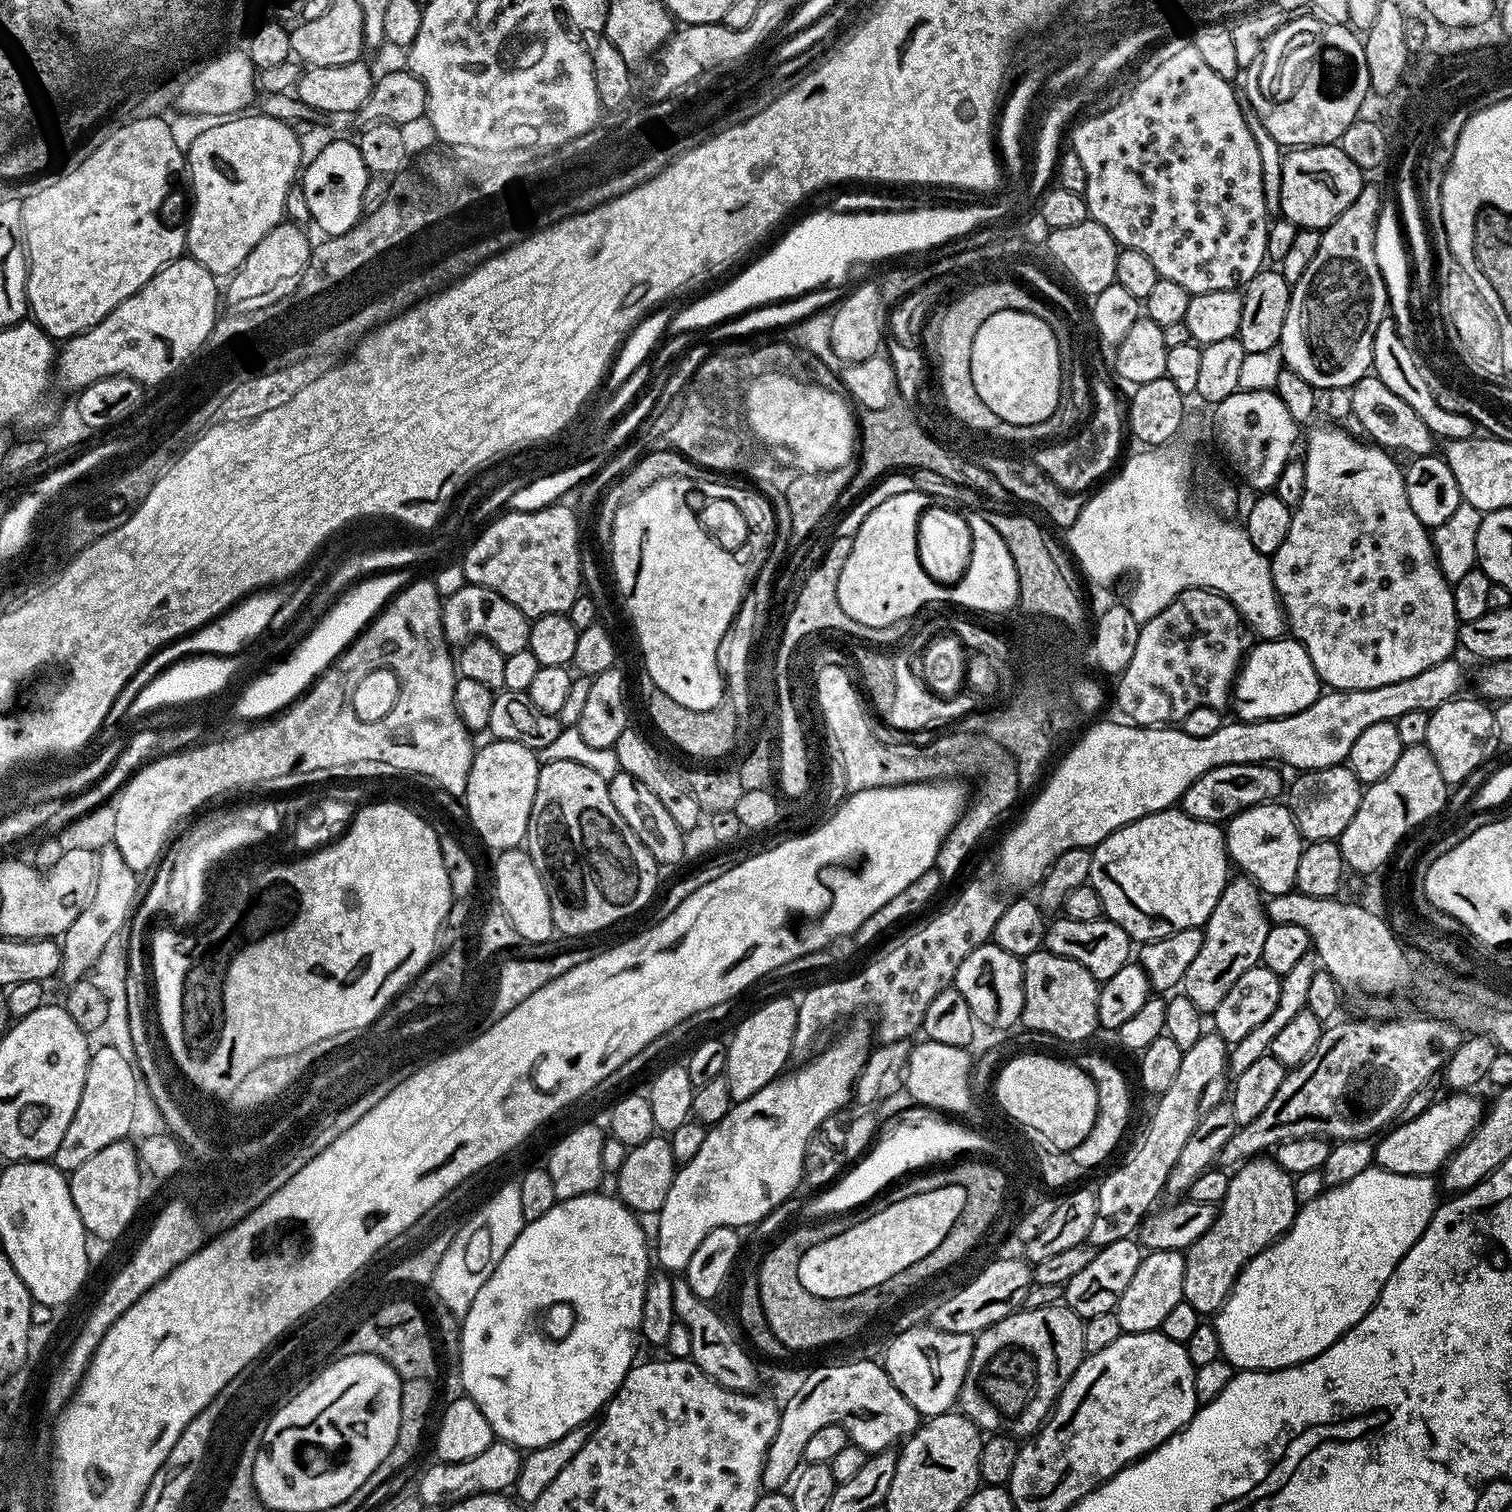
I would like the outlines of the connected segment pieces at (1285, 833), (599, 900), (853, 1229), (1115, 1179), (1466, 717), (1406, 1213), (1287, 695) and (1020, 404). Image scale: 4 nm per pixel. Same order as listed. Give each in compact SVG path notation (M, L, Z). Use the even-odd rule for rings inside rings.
M1269 802L1256 804L1253 808L1241 808L1240 813L1233 816L1226 824L1226 839L1228 841L1228 855L1231 863L1240 867L1239 871L1255 882L1265 897L1271 898L1278 894L1293 891L1296 886L1298 862L1304 853L1305 839L1300 835L1296 820L1292 816L1292 809L1284 802Z
M552 760L540 765L526 851L542 878L542 886L546 886L552 926L559 935L561 932L564 936L588 936L591 932L600 932L646 907L656 892L656 859L646 846L642 846L638 834L626 826L626 818L618 814L610 799L608 781L599 777L590 766L578 762Z
M950 1182L938 1190L927 1191L924 1194L916 1194L914 1197L894 1202L893 1205L879 1210L878 1214L866 1217L859 1224L850 1226L842 1234L810 1246L810 1250L802 1252L801 1262L798 1264L798 1278L801 1280L801 1286L815 1296L836 1299L839 1296L858 1294L859 1291L868 1290L872 1286L886 1282L894 1274L901 1273L906 1267L930 1254L946 1238L946 1234L950 1234L950 1228L958 1222L963 1207L967 1204L968 1193L967 1187L963 1188L956 1182Z
M1205 1034L1184 1052L1182 1066L1170 1086L1170 1090L1159 1093L1156 1109L1152 1112L1152 1121L1148 1124L1148 1133L1140 1144L1140 1149L1125 1164L1120 1164L1095 1189L1097 1213L1091 1223L1087 1243L1093 1248L1105 1248L1110 1242L1126 1240L1137 1235L1140 1223L1149 1212L1153 1211L1155 1202L1162 1196L1166 1178L1182 1154L1182 1146L1194 1134L1194 1126L1214 1110L1214 1106L1225 1103L1226 1093L1230 1088L1230 1069L1228 1058L1229 1045L1215 1034Z
M1457 698L1434 709L1430 713L1430 727L1427 728L1424 739L1424 744L1430 750L1430 754L1434 754L1434 762L1438 762L1438 770L1442 770L1442 778L1450 786L1462 783L1475 768L1482 767L1495 752L1498 752L1492 708L1480 698L1464 699Z
M1373 1166L1362 1170L1362 1174L1350 1178L1350 1182L1342 1182L1342 1186L1337 1188L1328 1188L1318 1198L1299 1205L1294 1222L1289 1226L1288 1231L1283 1236L1278 1237L1266 1250L1259 1252L1240 1271L1232 1287L1232 1293L1226 1297L1220 1311L1215 1313L1214 1323L1218 1330L1221 1357L1228 1360L1232 1364L1233 1369L1236 1370L1273 1372L1276 1368L1289 1368L1295 1364L1306 1362L1310 1358L1322 1354L1322 1350L1334 1346L1334 1342L1341 1340L1372 1309L1374 1302L1382 1294L1382 1286L1390 1278L1390 1274L1394 1274L1400 1259L1408 1253L1410 1246L1414 1246L1414 1242L1418 1242L1422 1238L1426 1226L1430 1226L1430 1222L1434 1218L1438 1207L1438 1199L1436 1200L1438 1184L1437 1181L1436 1184L1434 1181L1435 1179L1432 1176L1394 1174L1385 1168Z
M1283 636L1255 643L1241 664L1233 685L1232 708L1242 722L1286 717L1313 705L1323 693L1310 656L1295 638Z
M1002 310L998 314L990 314L990 318L978 326L978 334L974 334L974 346L966 362L966 372L972 375L969 377L976 391L976 399L986 405L989 412L998 414L1005 424L1038 426L1054 414L1060 401L1060 356L1062 349L1045 320L1018 310Z

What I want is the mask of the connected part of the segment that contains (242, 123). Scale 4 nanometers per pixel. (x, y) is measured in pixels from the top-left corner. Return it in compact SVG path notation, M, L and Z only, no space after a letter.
M240 114L235 118L224 118L219 122L212 122L205 132L200 132L192 140L192 145L186 148L186 172L192 175L192 217L186 223L186 248L190 253L191 259L197 260L202 266L206 266L206 270L210 270L212 275L217 278L228 278L236 273L242 266L242 262L246 262L246 254L250 254L250 250L254 250L254 246L258 246L258 242L262 242L262 238L270 230L274 230L274 226L278 226L285 219L284 203L286 202L286 190L290 190L290 186L297 183L298 173L302 168L300 162L300 145L302 140L296 135L291 123L279 120L276 116L248 116L249 114Z

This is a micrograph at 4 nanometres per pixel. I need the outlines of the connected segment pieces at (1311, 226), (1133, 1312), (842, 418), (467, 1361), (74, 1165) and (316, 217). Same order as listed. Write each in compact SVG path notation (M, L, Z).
M1313 144L1297 146L1284 157L1282 166L1282 190L1280 191L1280 212L1283 219L1293 220L1304 230L1323 230L1330 227L1358 198L1366 183L1365 173L1346 158L1336 144Z
M1170 1250L1149 1251L1144 1261L1138 1266L1130 1286L1126 1286L1122 1298L1118 1298L1116 1317L1120 1323L1121 1333L1155 1332L1159 1329L1162 1318L1181 1304L1184 1298L1182 1278L1184 1277L1184 1252Z
M767 375L753 385L749 397L749 411L755 433L763 436L765 440L776 441L777 444L796 449L802 462L808 463L812 470L828 472L830 469L851 463L858 434L855 415L852 416L845 400L838 393L800 380L803 379L796 376L784 379L776 375Z
M597 1190L569 1200L561 1200L553 1208L542 1214L542 1218L527 1221L524 1229L514 1238L510 1250L498 1262L494 1274L478 1290L468 1313L462 1317L460 1325L460 1384L464 1387L463 1395L472 1400L482 1410L486 1422L490 1422L493 1433L499 1439L516 1445L521 1450L541 1448L566 1434L570 1430L587 1425L592 1415L595 1417L620 1389L620 1384L632 1368L636 1352L636 1340L642 1322L642 1306L650 1275L650 1240L644 1237L644 1228L639 1224L637 1213L627 1208L615 1195L603 1196Z
M108 1044L89 1055L86 1082L82 1086L82 1098L78 1098L78 1110L74 1110L74 1118L70 1118L70 1126L66 1126L66 1134L62 1142L58 1142L58 1150L51 1159L51 1163L61 1172L70 1174L78 1170L78 1166L82 1166L82 1162L90 1162L98 1150L106 1150L106 1146L129 1135L127 1132L136 1120L138 1073L129 1053L125 1049L124 1052Z
M346 140L328 143L309 165L305 165L300 178L313 225L316 224L327 237L344 234L352 229L361 219L362 194L365 193L369 179L370 173L362 160L357 143Z

